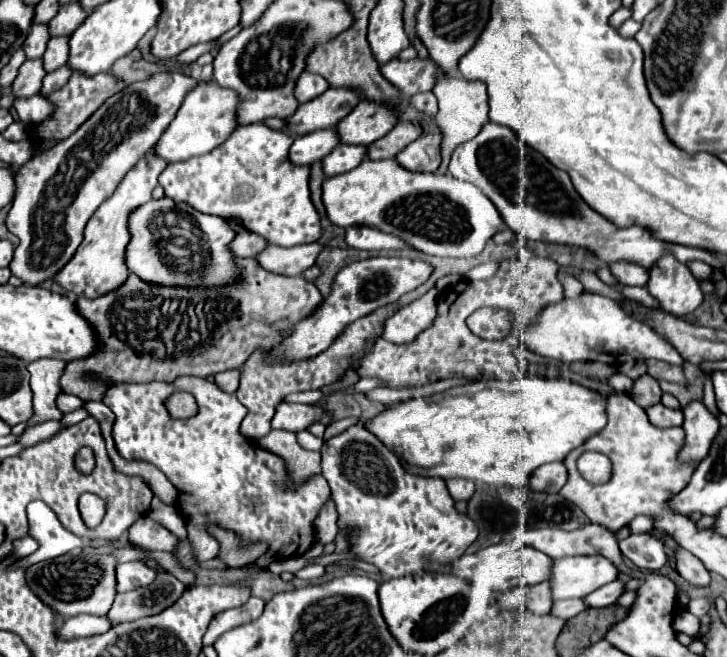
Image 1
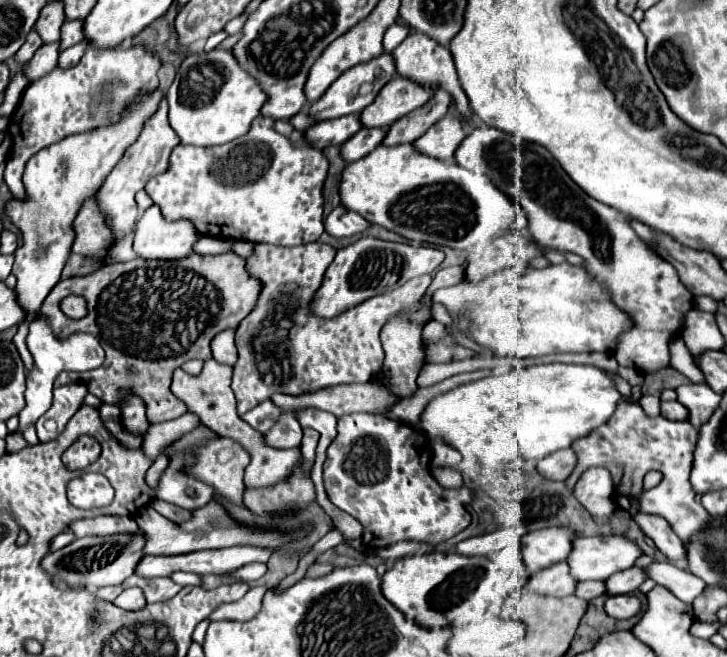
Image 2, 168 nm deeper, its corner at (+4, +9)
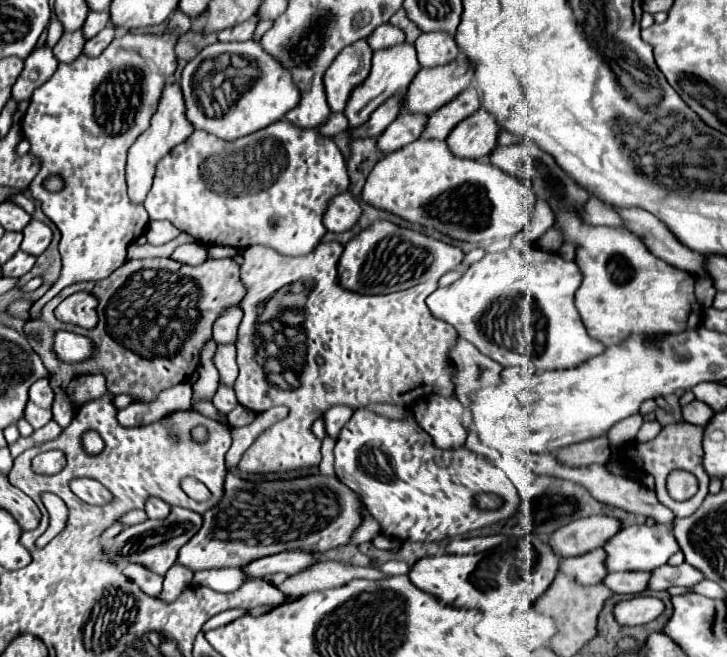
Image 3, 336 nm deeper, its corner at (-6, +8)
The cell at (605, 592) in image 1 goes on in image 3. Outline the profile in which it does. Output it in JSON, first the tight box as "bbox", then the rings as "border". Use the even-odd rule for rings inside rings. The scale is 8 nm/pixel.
{"bbox":[648,562,704,590],"border":[[[686,562],[680,566],[664,564],[650,572],[648,588],[650,590],[666,590],[670,586],[694,586],[694,582],[700,582],[700,580],[704,580],[702,574],[698,574],[698,570],[694,570]]]}

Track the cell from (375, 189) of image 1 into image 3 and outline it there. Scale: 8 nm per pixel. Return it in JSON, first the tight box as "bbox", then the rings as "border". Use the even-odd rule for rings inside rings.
{"bbox":[360,140,536,244],"border":[[[414,140],[386,154],[368,174],[360,198],[406,222],[438,230],[452,240],[474,244],[516,236],[528,224],[536,204],[532,188],[484,160],[456,158],[440,140]]]}

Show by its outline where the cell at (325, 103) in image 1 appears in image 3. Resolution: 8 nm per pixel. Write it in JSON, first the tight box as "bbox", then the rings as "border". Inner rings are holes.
{"bbox":[344,44,420,128],"border":[[[398,44],[398,46],[386,48],[386,50],[376,50],[374,58],[372,58],[372,70],[370,70],[368,78],[352,90],[352,94],[348,98],[348,104],[344,108],[344,116],[348,118],[350,126],[354,128],[354,126],[364,124],[380,104],[384,104],[390,96],[394,96],[398,92],[404,92],[406,84],[410,84],[410,80],[416,76],[418,70],[420,70],[420,64],[416,60],[416,50],[414,50],[412,44]]]}

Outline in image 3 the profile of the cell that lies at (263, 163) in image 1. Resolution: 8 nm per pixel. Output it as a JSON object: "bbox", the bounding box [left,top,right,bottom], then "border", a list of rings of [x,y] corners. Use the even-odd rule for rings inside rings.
{"bbox":[144,120,348,256],"border":[[[288,120],[274,122],[254,134],[226,142],[202,130],[170,150],[158,164],[152,190],[144,200],[150,220],[170,220],[200,244],[222,244],[238,250],[254,244],[272,246],[284,256],[310,254],[328,232],[322,218],[328,202],[348,190],[348,172],[340,148],[318,130],[298,128]]]}

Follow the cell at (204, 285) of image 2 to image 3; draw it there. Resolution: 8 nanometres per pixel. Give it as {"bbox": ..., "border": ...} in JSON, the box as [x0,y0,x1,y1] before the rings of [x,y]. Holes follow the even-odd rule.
{"bbox":[24,258,246,402],"border":[[[172,258],[152,260],[128,260],[114,274],[96,282],[78,282],[64,288],[42,310],[38,322],[24,326],[26,338],[32,350],[42,358],[50,372],[50,386],[54,394],[62,394],[70,378],[80,374],[102,374],[110,394],[128,394],[136,402],[154,402],[156,396],[188,380],[200,364],[204,344],[212,338],[212,324],[228,308],[238,308],[246,296],[246,286],[240,280],[240,266],[232,258],[206,260],[204,264],[190,266]],[[80,290],[92,292],[98,298],[98,324],[92,330],[80,330],[88,338],[94,338],[98,346],[98,358],[94,362],[82,362],[82,366],[62,366],[54,370],[54,352],[50,350],[50,338],[54,330],[68,330],[54,316],[54,308]]]}

